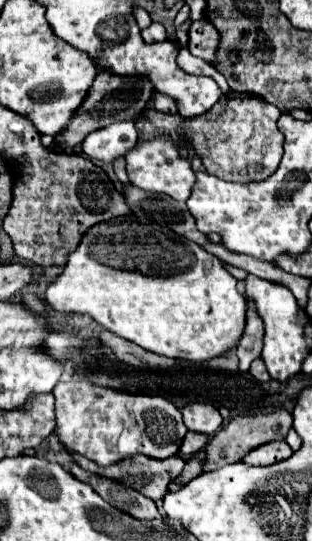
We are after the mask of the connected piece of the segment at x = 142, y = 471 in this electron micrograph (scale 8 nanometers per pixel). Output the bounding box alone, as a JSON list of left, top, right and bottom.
[67,450,185,502]

